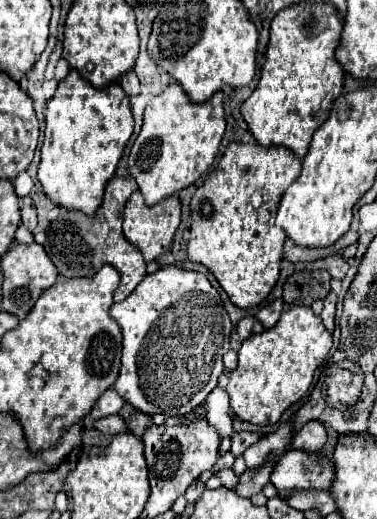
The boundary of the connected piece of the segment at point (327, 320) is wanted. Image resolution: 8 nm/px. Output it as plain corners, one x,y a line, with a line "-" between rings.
329,292
325,298
325,308
321,312
321,320
329,332
333,332
333,322
335,322
335,300
337,300
335,292

